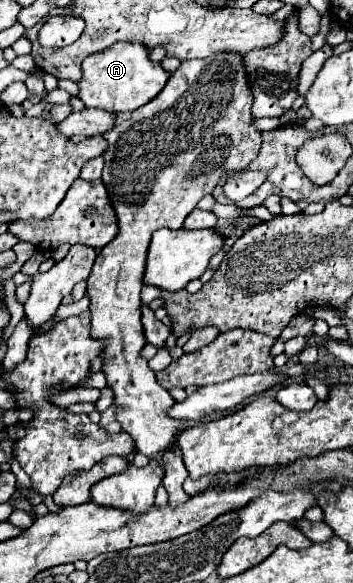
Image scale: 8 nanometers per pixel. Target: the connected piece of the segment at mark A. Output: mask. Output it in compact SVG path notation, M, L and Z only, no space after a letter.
M116 42L112 48L104 52L96 52L88 56L82 64L82 78L78 80L78 98L86 104L86 108L108 110L108 112L132 112L152 98L166 86L170 74L148 58L148 50L142 44L132 42Z

